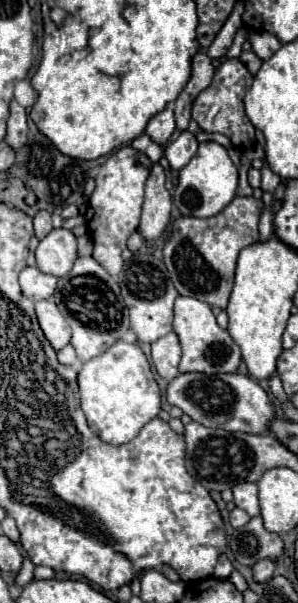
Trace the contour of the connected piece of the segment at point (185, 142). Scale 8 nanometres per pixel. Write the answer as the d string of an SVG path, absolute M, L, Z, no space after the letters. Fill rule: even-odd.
M183 131L165 149L165 157L167 157L171 169L183 169L183 165L187 165L191 161L191 157L197 153L197 147L199 147L197 137L189 131Z

